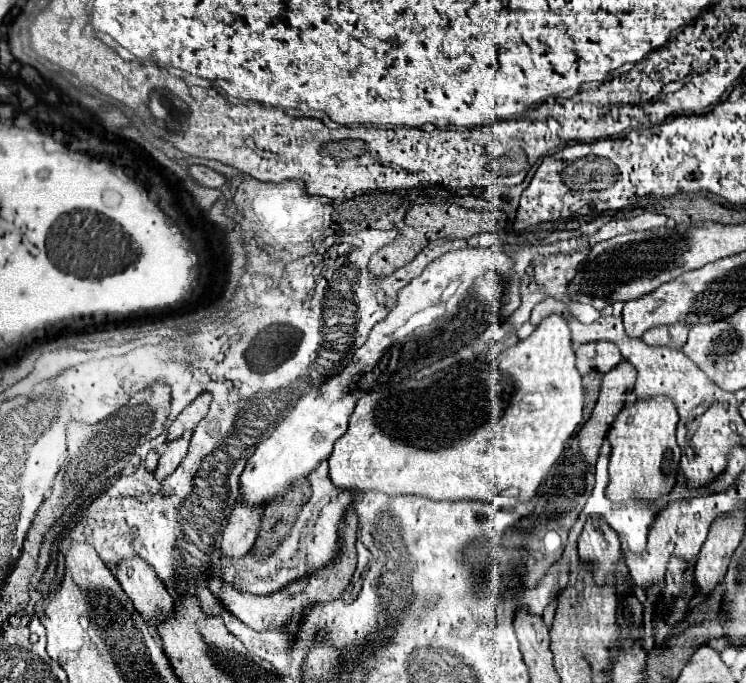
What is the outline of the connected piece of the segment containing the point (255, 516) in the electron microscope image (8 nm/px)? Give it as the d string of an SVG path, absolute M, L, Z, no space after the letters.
M238 501L222 533L222 553L230 555L232 559L246 555L250 547L254 547L262 523L260 519L262 519L262 507L246 507L246 503Z

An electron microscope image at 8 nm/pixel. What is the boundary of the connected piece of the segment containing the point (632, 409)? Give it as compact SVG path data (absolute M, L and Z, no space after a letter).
M666 395L636 399L634 403L626 405L622 413L618 413L608 433L612 455L610 455L610 485L606 493L612 501L622 503L632 497L656 499L660 495L666 495L674 487L680 465L676 425L678 411L672 399L666 399Z

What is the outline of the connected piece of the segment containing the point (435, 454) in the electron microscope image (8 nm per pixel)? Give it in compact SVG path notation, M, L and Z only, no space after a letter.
M548 315L534 333L496 357L474 357L422 379L408 379L386 391L364 395L348 431L334 443L330 479L340 489L420 495L432 501L486 501L498 509L530 501L562 455L568 437L582 423L584 389L574 365L570 327L562 315Z

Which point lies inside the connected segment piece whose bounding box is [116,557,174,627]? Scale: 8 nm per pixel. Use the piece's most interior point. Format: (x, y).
(139, 582)

